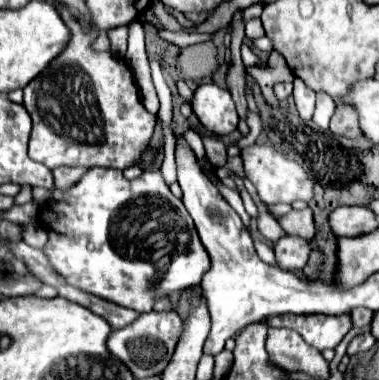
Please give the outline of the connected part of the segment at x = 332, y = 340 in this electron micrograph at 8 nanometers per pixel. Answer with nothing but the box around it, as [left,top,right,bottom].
[263,314,351,352]

